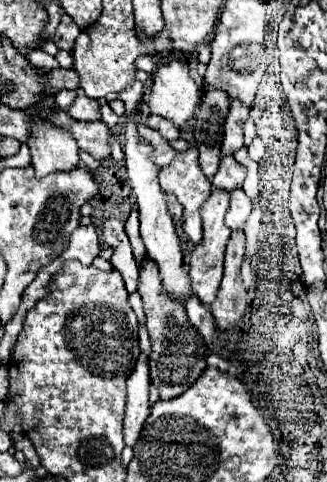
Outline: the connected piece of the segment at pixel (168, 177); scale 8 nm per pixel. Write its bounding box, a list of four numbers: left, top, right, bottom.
[159,146,211,244]

